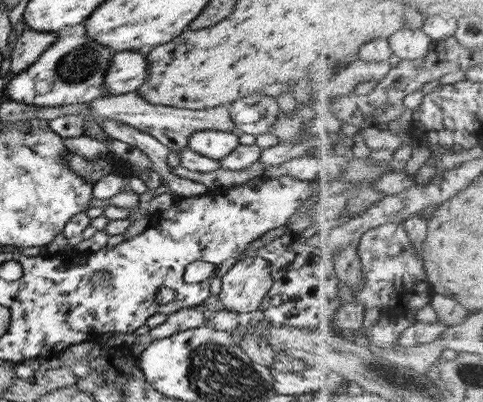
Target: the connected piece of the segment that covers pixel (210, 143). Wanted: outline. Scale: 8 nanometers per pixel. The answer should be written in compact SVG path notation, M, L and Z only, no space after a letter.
M197 130L191 133L185 148L218 161L239 145L237 137L238 134L227 131Z

